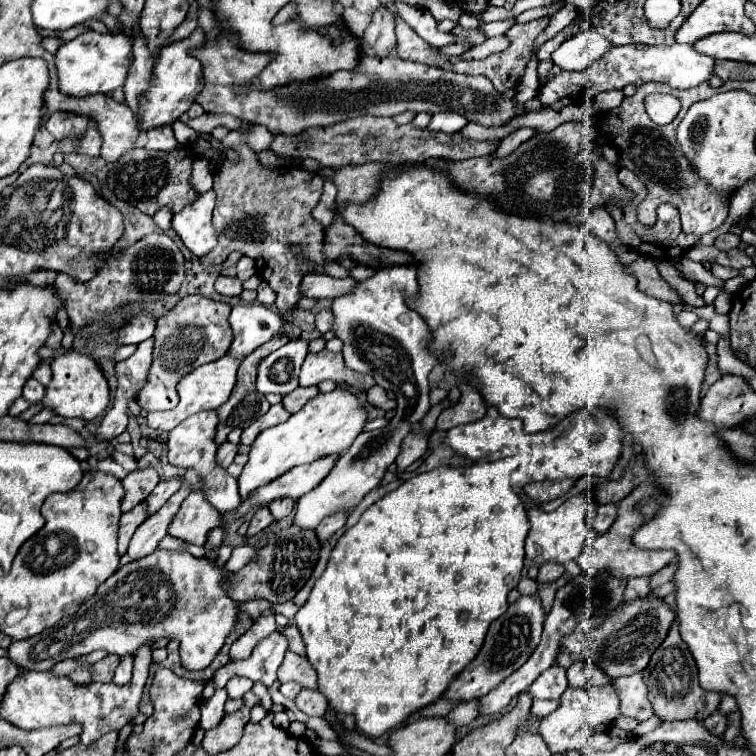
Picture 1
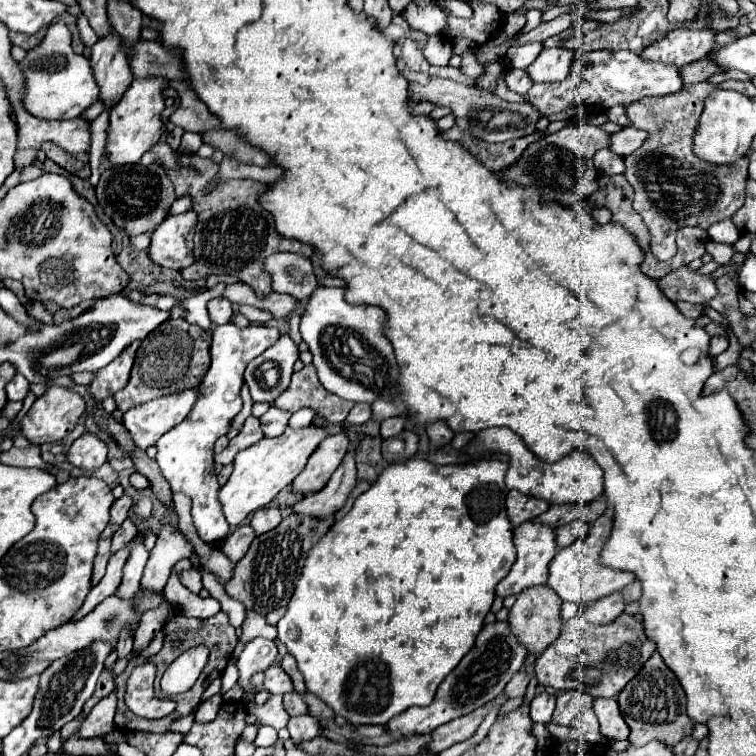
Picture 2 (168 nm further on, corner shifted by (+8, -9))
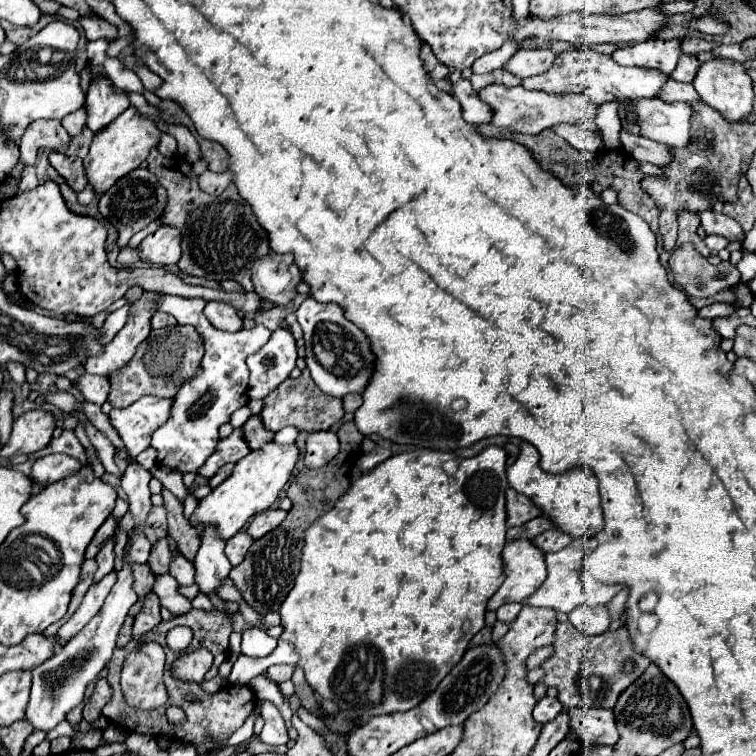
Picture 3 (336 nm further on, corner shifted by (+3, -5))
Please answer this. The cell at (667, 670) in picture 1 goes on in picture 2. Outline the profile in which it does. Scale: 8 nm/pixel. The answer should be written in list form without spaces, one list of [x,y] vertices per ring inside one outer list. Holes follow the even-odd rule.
[[[653,653],[643,669],[627,683],[627,687],[617,695],[619,701],[619,711],[623,713],[623,719],[627,721],[629,727],[629,745],[631,747],[641,747],[647,745],[649,741],[661,741],[667,743],[667,747],[677,745],[683,737],[689,737],[693,731],[693,721],[689,719],[685,711],[685,693],[671,673],[667,665],[663,663],[659,653]]]

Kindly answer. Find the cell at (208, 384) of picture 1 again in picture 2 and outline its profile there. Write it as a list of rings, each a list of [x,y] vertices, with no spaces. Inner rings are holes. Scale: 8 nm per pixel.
[[[187,389],[183,393],[165,395],[153,401],[147,401],[135,409],[127,409],[123,413],[123,427],[129,431],[133,443],[139,449],[147,449],[155,445],[155,441],[167,433],[171,427],[181,423],[191,411],[197,399],[195,389]]]

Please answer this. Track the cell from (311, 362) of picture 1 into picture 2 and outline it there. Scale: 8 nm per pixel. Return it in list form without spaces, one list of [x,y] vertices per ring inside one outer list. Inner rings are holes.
[[[305,365],[301,371],[293,373],[291,385],[273,401],[273,405],[289,413],[309,407],[319,417],[323,417],[327,425],[339,425],[353,407],[351,401],[339,399],[337,395],[331,395],[323,389],[313,365]]]

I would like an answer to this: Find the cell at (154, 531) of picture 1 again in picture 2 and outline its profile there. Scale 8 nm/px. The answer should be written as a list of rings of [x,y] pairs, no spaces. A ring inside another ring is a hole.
[[[129,545],[125,549],[119,549],[107,563],[107,571],[103,575],[103,579],[89,591],[89,595],[85,597],[83,601],[83,607],[79,609],[79,613],[75,615],[75,619],[71,621],[79,621],[83,619],[87,613],[91,613],[105,597],[109,595],[115,595],[117,587],[119,587],[119,581],[121,581],[121,569],[123,569],[123,563],[127,561],[127,553],[129,553]]]

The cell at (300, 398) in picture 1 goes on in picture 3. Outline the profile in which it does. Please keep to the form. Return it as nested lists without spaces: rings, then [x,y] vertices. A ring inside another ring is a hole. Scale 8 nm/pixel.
[[[252,415],[244,425],[244,437],[248,437],[248,445],[250,449],[260,449],[260,445],[264,445],[266,441],[272,441],[274,439],[274,431],[266,429],[264,427],[264,421],[260,415]]]

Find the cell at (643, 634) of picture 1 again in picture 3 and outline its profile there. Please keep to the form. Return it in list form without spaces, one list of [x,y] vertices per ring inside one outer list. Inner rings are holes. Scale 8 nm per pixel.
[[[570,621],[558,623],[554,655],[542,663],[544,677],[540,683],[558,689],[558,697],[564,707],[614,707],[618,695],[632,685],[644,669],[650,665],[650,659],[634,651],[630,631],[620,627],[616,631],[606,631],[594,637],[576,633]]]

